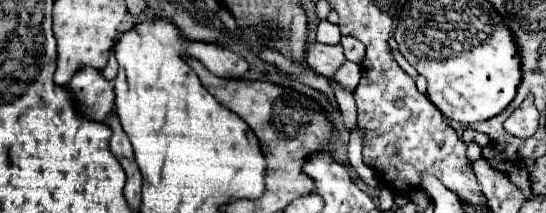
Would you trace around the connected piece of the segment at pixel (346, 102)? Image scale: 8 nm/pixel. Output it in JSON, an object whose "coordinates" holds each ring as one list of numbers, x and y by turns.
{"coordinates":[[330,80,330,84,332,84,332,90,334,90,334,94,336,94,338,106,340,106,342,114,344,114,346,128,352,130,352,128,354,128,354,100,352,100,352,92,342,90,342,88,340,88,336,82,332,82,332,80]]}

